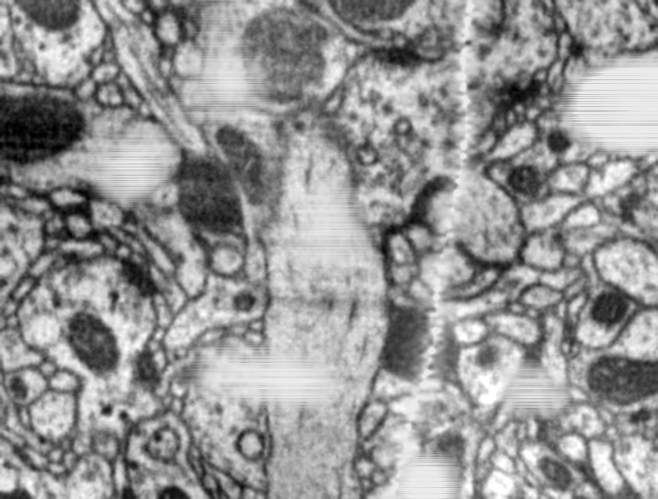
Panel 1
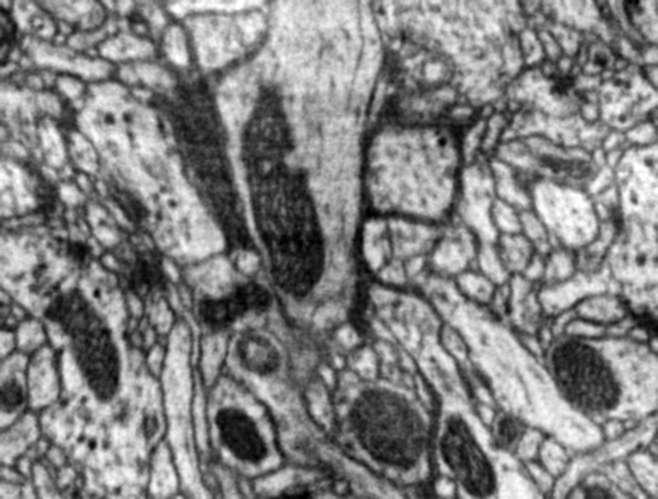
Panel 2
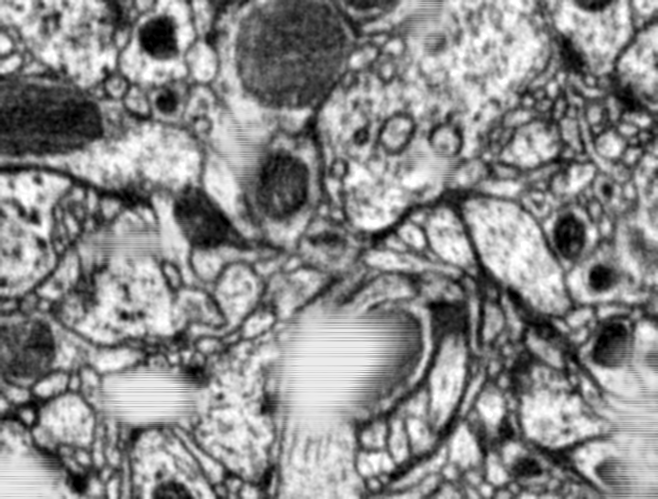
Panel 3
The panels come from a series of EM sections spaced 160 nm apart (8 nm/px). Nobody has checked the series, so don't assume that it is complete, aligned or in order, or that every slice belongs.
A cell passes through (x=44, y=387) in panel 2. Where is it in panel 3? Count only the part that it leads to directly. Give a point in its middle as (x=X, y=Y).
(x=67, y=419)

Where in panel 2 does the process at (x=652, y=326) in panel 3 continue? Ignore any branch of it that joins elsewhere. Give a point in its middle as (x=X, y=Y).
(x=615, y=376)

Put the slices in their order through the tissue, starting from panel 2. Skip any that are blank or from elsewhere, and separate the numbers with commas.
2, 1, 3

